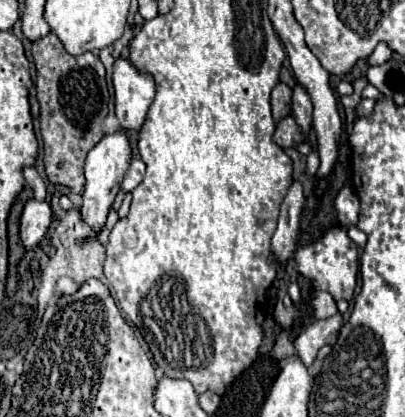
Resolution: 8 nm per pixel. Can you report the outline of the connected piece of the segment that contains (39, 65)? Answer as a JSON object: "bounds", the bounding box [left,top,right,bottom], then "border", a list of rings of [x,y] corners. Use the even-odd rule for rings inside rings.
{"bounds":[32,32,110,196],"border":[[[54,32],[32,42],[32,58],[38,74],[36,92],[40,102],[46,176],[52,184],[68,186],[80,196],[84,192],[84,160],[90,148],[94,148],[94,144],[104,136],[102,122],[110,104],[104,64],[92,52],[84,52],[80,56],[68,54]]]}

